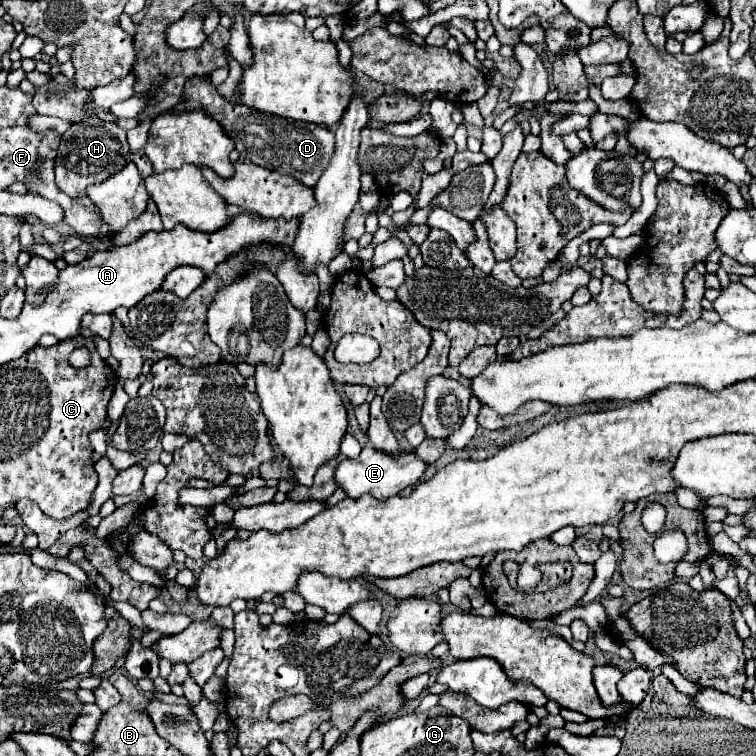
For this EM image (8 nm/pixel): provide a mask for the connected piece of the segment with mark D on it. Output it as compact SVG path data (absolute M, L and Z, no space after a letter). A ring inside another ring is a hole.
M193 76L191 80L187 80L183 98L205 104L207 116L217 120L225 128L227 136L235 142L237 150L245 152L251 158L251 162L269 170L277 170L281 174L297 176L303 180L303 184L315 186L321 172L327 168L333 156L333 132L329 128L285 120L279 116L269 116L269 114L251 110L249 106L233 106L227 100L223 100L223 96L211 84L209 76ZM211 108L221 108L221 110L211 110Z

